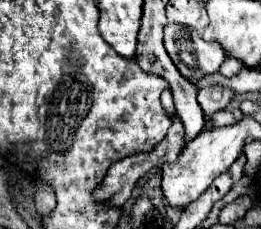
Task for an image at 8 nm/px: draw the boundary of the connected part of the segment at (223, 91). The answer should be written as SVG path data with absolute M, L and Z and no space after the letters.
M210 86L210 88L198 90L198 104L206 116L210 116L218 110L224 110L232 98L234 98L234 92L228 88L220 88L220 86Z

